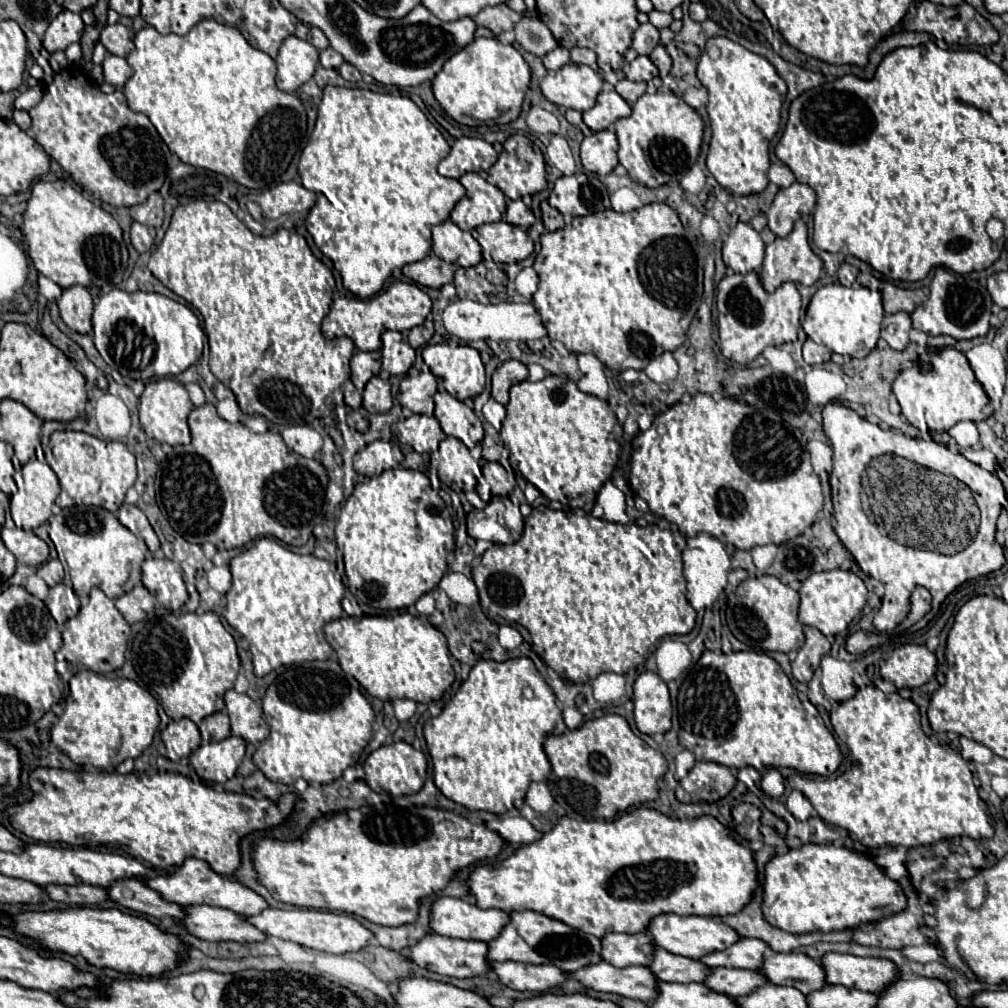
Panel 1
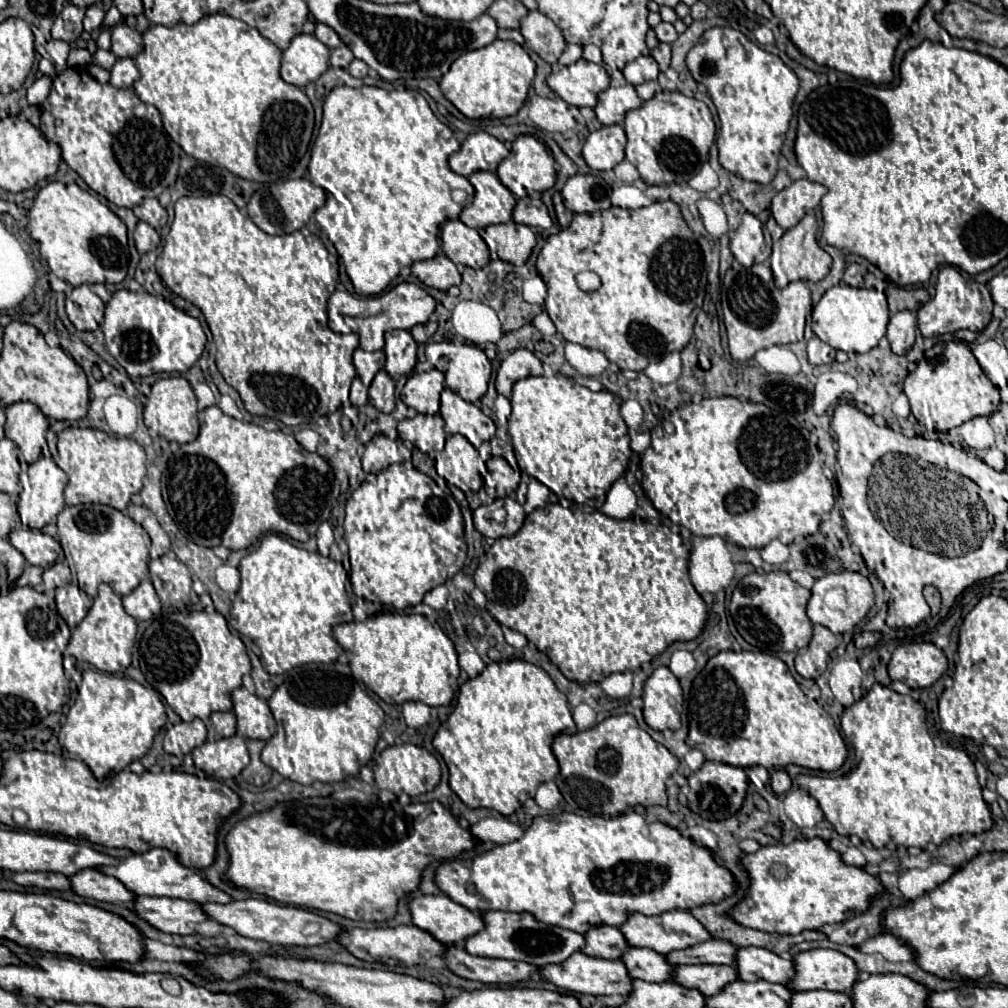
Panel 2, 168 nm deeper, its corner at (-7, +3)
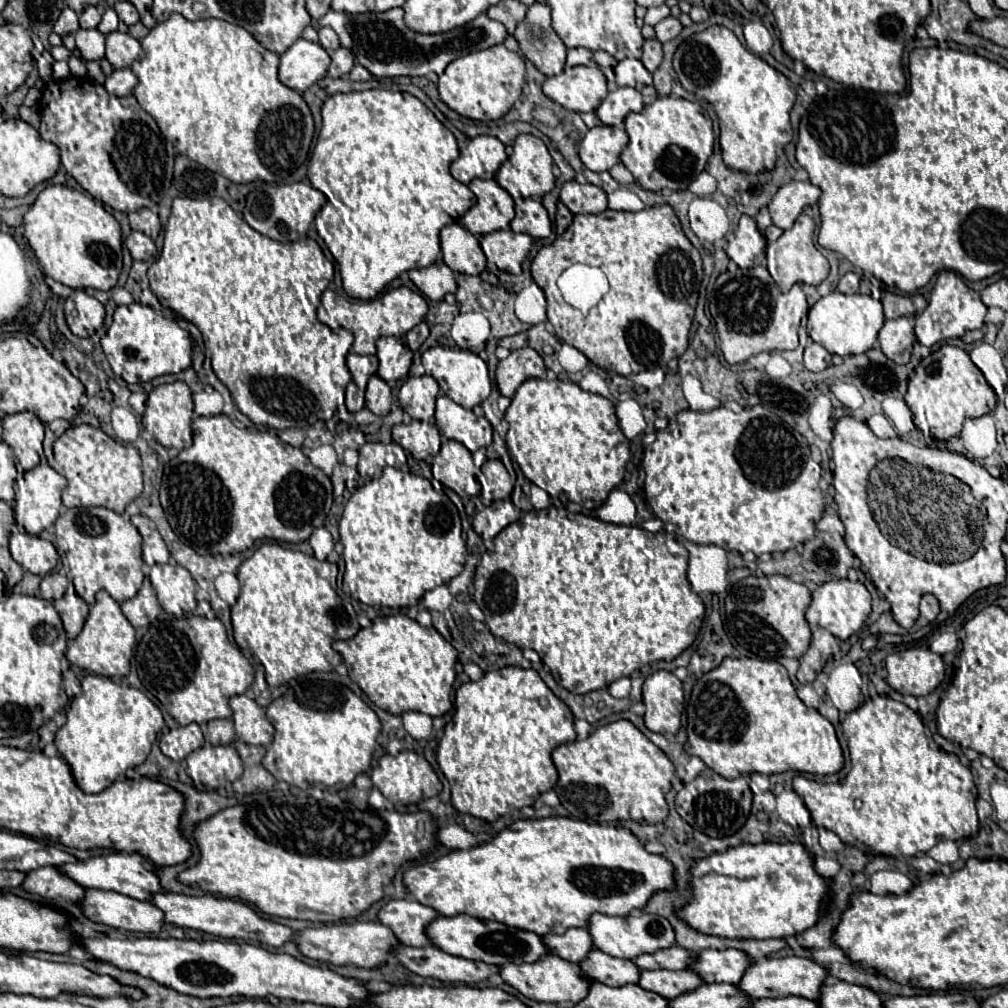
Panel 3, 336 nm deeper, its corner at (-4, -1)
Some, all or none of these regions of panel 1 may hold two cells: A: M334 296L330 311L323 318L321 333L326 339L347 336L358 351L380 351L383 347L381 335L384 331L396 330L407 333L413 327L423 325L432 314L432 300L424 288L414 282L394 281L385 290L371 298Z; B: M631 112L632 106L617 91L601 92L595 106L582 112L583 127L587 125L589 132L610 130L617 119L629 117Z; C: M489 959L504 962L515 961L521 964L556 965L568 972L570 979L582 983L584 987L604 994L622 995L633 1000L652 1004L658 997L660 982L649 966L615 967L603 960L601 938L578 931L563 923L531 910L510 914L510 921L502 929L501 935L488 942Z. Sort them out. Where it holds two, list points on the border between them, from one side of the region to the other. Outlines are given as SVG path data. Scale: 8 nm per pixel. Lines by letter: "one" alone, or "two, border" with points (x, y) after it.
A: one
B: one
C: two, border (602, 960), (587, 967), (568, 972)

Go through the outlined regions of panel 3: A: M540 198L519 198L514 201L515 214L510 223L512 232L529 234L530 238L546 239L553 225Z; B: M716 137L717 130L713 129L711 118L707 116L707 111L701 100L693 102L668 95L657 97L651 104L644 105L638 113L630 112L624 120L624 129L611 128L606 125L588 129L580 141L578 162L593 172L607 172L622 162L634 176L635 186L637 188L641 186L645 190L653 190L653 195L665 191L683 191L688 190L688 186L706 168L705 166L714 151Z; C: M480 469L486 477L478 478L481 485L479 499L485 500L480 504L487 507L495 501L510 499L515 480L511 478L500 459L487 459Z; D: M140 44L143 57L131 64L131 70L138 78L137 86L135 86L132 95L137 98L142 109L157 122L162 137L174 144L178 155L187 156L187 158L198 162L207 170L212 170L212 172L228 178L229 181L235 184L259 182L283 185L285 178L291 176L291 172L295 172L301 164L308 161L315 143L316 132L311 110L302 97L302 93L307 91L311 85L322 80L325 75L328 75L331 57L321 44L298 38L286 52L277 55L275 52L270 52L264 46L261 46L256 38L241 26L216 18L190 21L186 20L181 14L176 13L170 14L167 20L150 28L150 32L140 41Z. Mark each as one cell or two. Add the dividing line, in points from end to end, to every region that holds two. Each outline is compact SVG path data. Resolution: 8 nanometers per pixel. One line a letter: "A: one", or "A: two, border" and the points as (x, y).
A: one
B: two, border (624, 129), (628, 140), (620, 151), (620, 161)
C: one
D: two, border (280, 55), (277, 67), (278, 79), (301, 93)

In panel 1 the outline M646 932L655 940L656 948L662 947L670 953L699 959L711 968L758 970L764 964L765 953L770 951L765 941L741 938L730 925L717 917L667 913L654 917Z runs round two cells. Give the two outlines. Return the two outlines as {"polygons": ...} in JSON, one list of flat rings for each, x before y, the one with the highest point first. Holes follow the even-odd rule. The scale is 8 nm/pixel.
{"polygons":[[[675,913,654,917,646,932,655,940,656,948,662,947,670,953,699,960,708,954,723,951,742,939,734,929,730,928,730,925,722,921,722,918,700,915,682,916]],[[742,938,736,944,723,949,723,951,702,957,701,961,711,968,726,967,758,970,764,964,765,953,768,953,768,951,770,951,770,947,766,945,765,941]]]}

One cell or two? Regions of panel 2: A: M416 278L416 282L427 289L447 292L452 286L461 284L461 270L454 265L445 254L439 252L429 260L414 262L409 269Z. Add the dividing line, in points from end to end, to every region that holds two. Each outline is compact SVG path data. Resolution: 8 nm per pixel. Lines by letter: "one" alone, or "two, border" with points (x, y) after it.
A: one

